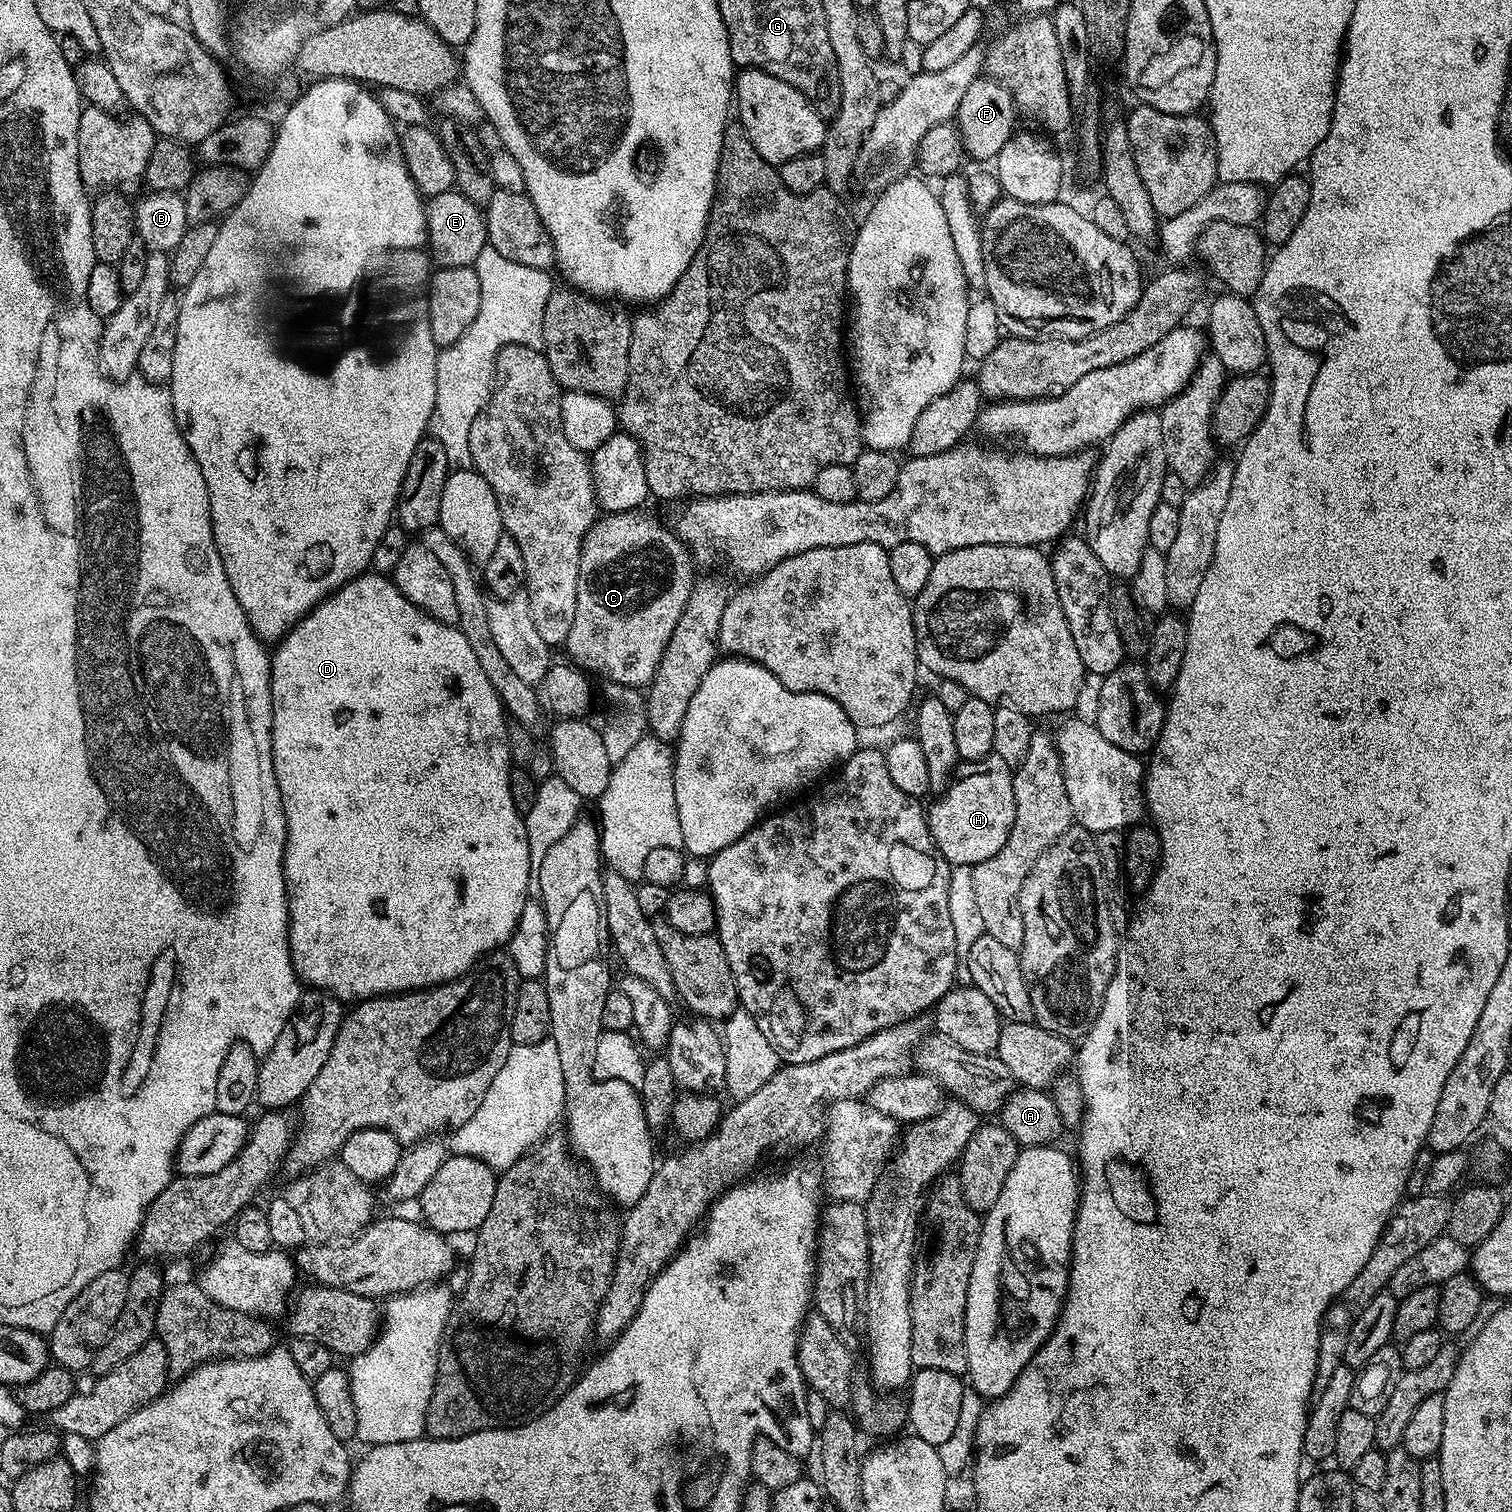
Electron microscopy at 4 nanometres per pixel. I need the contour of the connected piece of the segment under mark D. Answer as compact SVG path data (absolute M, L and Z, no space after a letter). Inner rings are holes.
M371 570L363 576L355 576L348 584L343 584L337 592L326 597L317 608L312 608L284 635L283 640L275 645L272 657L272 761L274 762L274 778L278 782L278 790L284 807L288 841L284 847L284 881L288 891L289 942L292 951L292 966L295 975L305 985L321 992L331 992L341 1002L359 1002L371 1000L374 996L394 996L398 992L416 992L420 988L432 988L436 984L445 984L460 976L471 973L476 961L490 952L503 949L522 918L522 910L530 902L528 887L530 886L530 843L527 841L525 817L514 806L514 798L510 794L510 782L514 771L514 761L508 745L508 725L506 709L499 694L486 678L473 647L466 640L465 634L451 624L443 624L430 614L426 614L414 602L410 602L398 590L396 581L387 575Z

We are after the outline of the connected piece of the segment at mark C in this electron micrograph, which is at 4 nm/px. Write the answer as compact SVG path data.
M644 510L601 515L586 534L582 546L578 610L574 610L574 622L566 641L567 659L577 669L589 673L604 671L613 684L637 690L651 684L662 662L666 642L670 642L670 634L674 634L674 626L678 626L678 618L686 610L686 598L690 598L692 585L698 579L697 573L692 573L692 559L693 553L675 531L647 516Z

